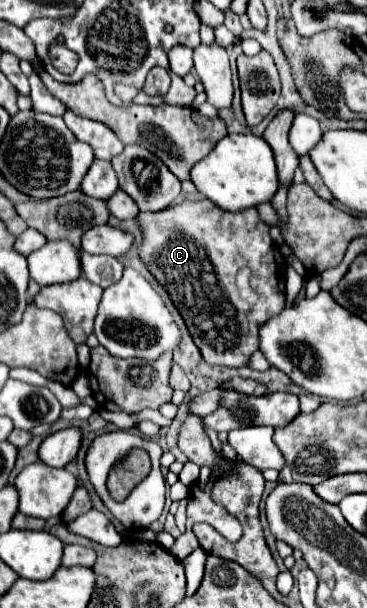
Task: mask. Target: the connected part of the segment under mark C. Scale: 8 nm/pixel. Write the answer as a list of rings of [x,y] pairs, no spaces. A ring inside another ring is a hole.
[[[202,199],[202,201],[182,201],[156,213],[140,213],[136,221],[142,231],[142,245],[138,247],[138,255],[148,267],[148,271],[154,275],[154,279],[168,291],[196,347],[200,349],[202,359],[208,365],[224,365],[224,367],[246,365],[248,357],[258,349],[258,327],[284,309],[286,259],[276,247],[276,243],[270,239],[268,233],[270,227],[260,219],[258,211],[244,209],[238,213],[228,213],[218,209],[208,199]],[[242,267],[252,269],[250,285],[258,291],[258,301],[254,305],[246,303],[238,295],[236,275]]]

